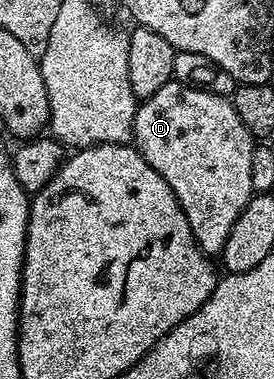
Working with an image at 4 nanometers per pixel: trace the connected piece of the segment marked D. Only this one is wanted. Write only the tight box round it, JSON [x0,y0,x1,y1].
[134,79,256,255]

